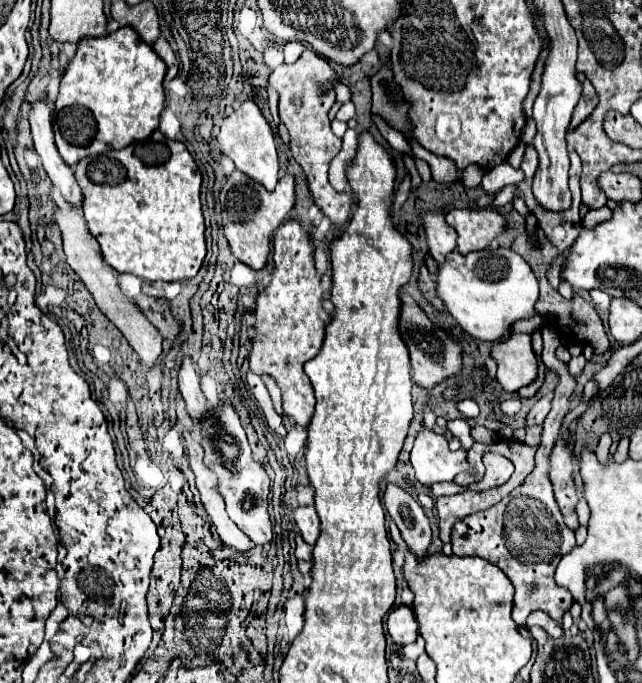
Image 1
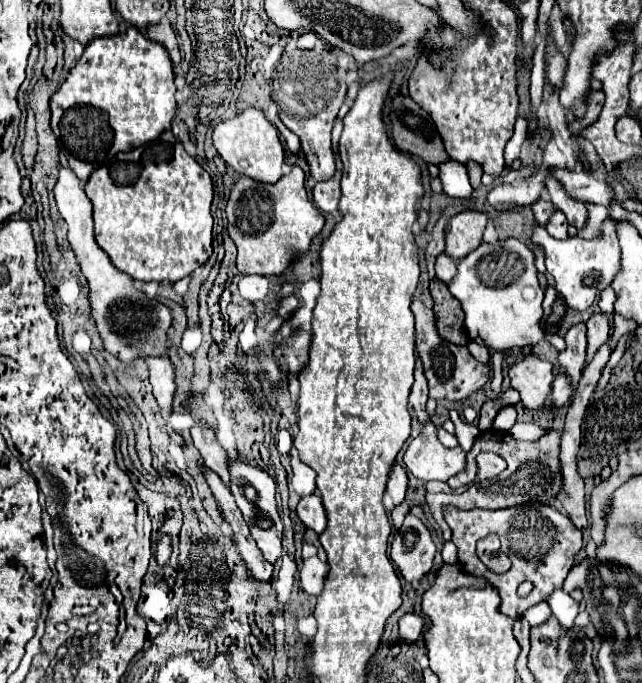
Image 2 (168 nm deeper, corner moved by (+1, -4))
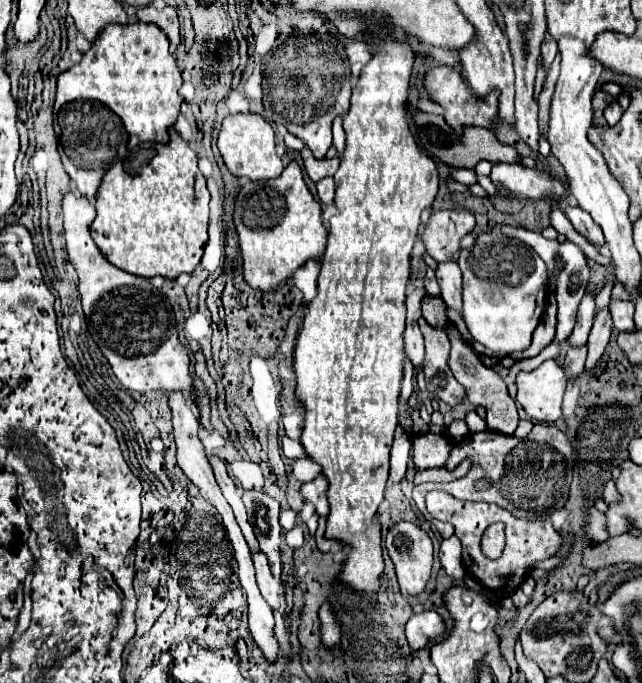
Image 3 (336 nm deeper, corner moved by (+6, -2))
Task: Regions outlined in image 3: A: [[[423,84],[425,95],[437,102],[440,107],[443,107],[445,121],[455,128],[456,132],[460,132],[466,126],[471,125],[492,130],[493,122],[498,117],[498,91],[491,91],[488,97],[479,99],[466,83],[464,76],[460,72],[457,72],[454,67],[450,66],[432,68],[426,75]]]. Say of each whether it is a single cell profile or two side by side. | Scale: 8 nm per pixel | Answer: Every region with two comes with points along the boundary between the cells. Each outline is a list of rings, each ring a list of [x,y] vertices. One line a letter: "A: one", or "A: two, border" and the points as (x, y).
A: one

